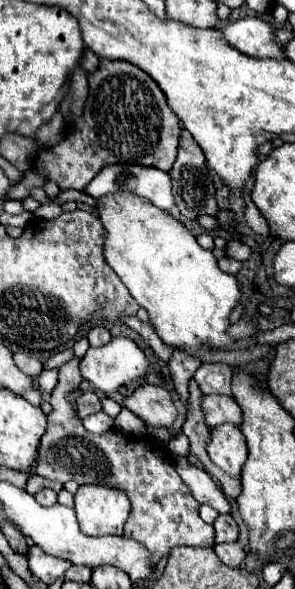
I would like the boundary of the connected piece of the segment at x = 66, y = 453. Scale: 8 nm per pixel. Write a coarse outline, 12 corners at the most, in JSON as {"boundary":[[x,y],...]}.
{"boundary":[[59,368],[33,474],[109,484],[155,564],[215,530],[163,446],[83,428]]}

